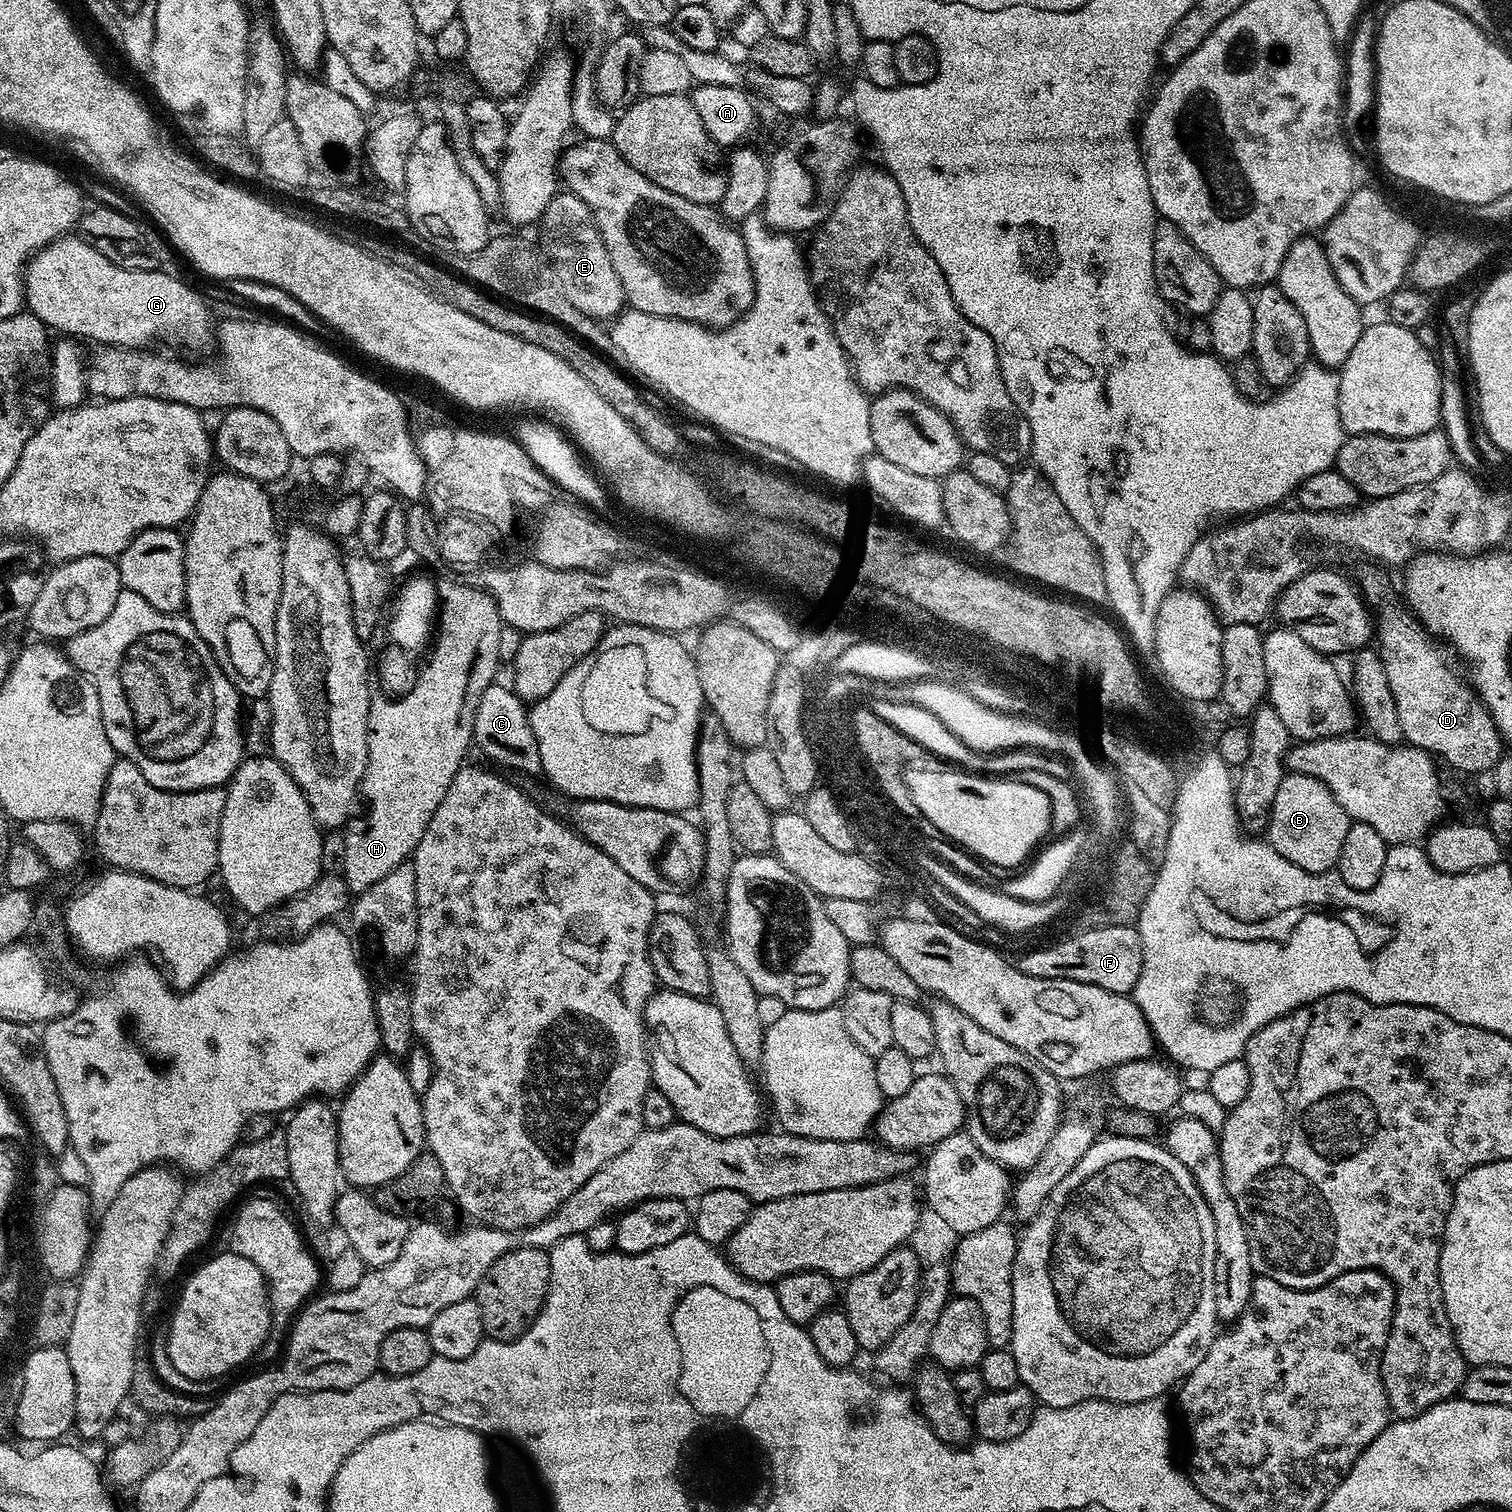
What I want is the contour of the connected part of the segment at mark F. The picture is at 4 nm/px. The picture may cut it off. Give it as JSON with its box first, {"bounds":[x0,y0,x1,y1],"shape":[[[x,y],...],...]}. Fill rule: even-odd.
{"bounds":[1018,925,1142,996],"shape":[[[1118,925],[1091,929],[1070,937],[1068,941],[1061,943],[1059,948],[1052,946],[1047,952],[1038,952],[1037,959],[1022,956],[1019,959],[1018,967],[1021,972],[1026,972],[1034,978],[1082,982],[1090,986],[1102,986],[1102,990],[1110,990],[1119,996],[1127,996],[1136,987],[1138,974],[1142,974],[1142,942],[1139,931],[1132,926]]]}

